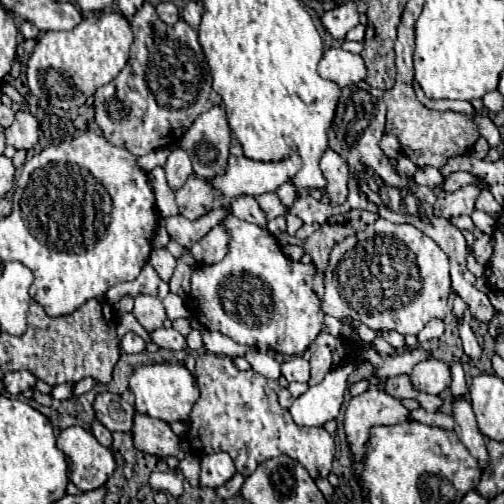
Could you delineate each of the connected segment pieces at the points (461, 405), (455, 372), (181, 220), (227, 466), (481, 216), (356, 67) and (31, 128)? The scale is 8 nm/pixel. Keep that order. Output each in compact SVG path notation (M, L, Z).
M454 400L452 402L452 414L454 414L454 420L456 420L456 428L454 432L458 434L460 442L468 448L468 452L478 460L480 468L486 470L490 460L488 460L488 450L486 450L486 442L484 442L484 436L482 432L478 430L478 424L476 424L476 416L472 412L472 406L466 402L466 400Z
M460 362L452 364L452 386L450 386L450 390L454 396L466 396L468 394L468 386L466 386Z
M218 206L214 210L210 210L206 216L198 218L198 220L186 220L184 216L174 216L174 218L166 218L166 228L172 240L176 240L180 246L192 246L194 242L198 242L210 228L218 226L220 220L230 212L228 206Z
M226 452L208 454L202 458L202 470L200 470L200 486L218 488L224 482L228 482L236 474L236 466L232 458Z
M474 210L470 215L472 221L474 222L476 228L485 234L491 235L494 233L494 228L496 227L496 220L487 215L480 210Z
M330 48L324 52L318 64L318 74L326 80L336 82L338 86L350 86L364 80L366 66L362 56L350 54L342 48Z
M16 112L14 124L6 128L6 144L16 150L32 150L38 144L38 122L30 112Z

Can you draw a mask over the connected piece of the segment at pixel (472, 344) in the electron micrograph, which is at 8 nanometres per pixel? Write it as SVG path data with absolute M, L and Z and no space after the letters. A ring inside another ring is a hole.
M470 330L470 332L464 332L464 334L462 334L462 340L464 340L464 352L466 352L470 358L478 360L478 358L480 358L482 348L480 348L480 344L478 344L476 336L472 334L472 330Z

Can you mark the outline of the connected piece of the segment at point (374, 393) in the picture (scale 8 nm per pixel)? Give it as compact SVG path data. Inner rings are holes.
M370 386L366 392L362 392L360 396L352 398L348 402L348 408L344 412L344 430L346 430L346 440L350 446L350 460L352 460L352 472L356 476L356 480L362 478L362 468L364 468L364 460L366 460L366 444L370 438L370 428L372 426L394 426L394 424L402 424L408 420L408 410L400 404L400 400L392 398L388 392L384 392L382 388Z

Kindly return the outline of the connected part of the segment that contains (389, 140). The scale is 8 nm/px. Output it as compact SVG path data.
M384 134L382 140L380 140L380 148L382 148L382 152L384 152L388 158L398 158L400 142L398 142L396 136L392 136L392 134Z

